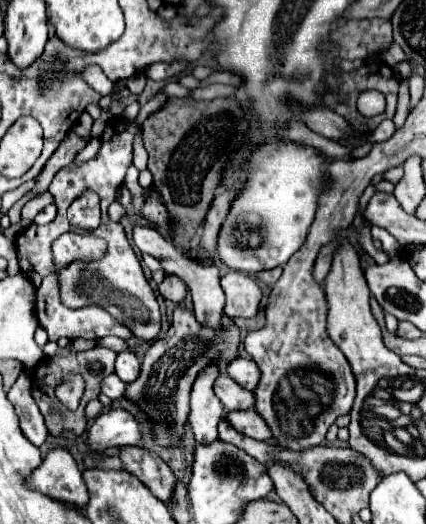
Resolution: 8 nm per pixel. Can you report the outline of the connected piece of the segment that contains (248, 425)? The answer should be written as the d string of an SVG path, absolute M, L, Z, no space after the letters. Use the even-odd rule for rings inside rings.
M255 409L229 411L229 413L225 413L225 421L233 429L237 429L239 433L253 437L257 441L269 441L271 439L271 431L267 429L267 423L259 417L259 413L255 413Z

